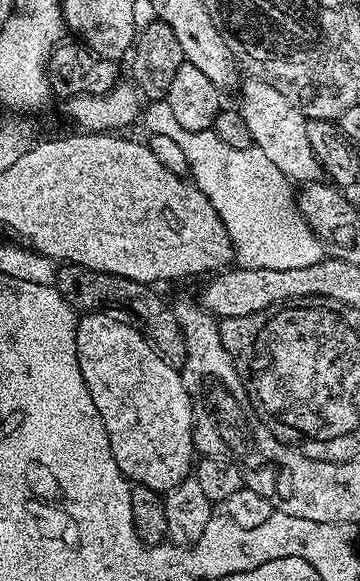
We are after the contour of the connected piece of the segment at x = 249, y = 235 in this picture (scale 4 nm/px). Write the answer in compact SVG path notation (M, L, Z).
M168 100L149 102L142 109L139 119L140 125L145 125L146 135L167 136L167 140L175 140L183 156L187 156L189 165L188 175L193 185L198 186L207 196L211 208L223 222L223 228L227 228L227 236L233 241L233 253L237 266L247 268L307 268L311 264L321 261L326 257L325 247L315 236L297 207L294 187L288 178L267 160L267 155L256 146L247 148L231 148L231 144L223 144L219 136L215 136L213 130L184 130L179 128L179 120L171 113L171 104Z

